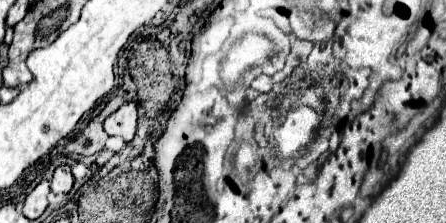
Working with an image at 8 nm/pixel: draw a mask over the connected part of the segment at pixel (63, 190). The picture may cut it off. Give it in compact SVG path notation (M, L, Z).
M61 164L53 178L51 178L51 190L53 194L69 194L73 188L73 174L71 174L71 166Z

